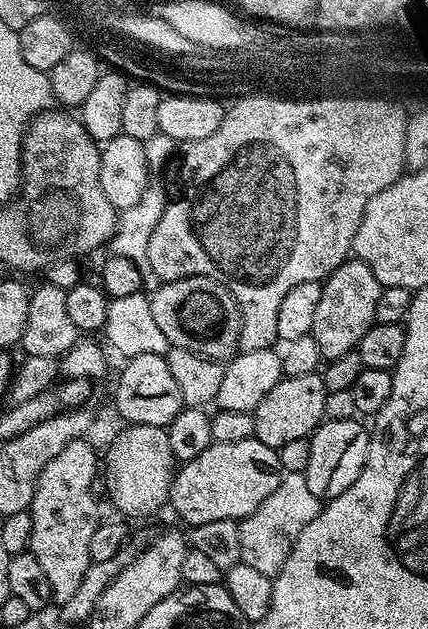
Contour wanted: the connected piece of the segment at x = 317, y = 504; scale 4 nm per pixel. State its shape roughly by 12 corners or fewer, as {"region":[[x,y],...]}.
{"region":[[304,474],[240,519],[241,561],[276,576],[322,499]]}

